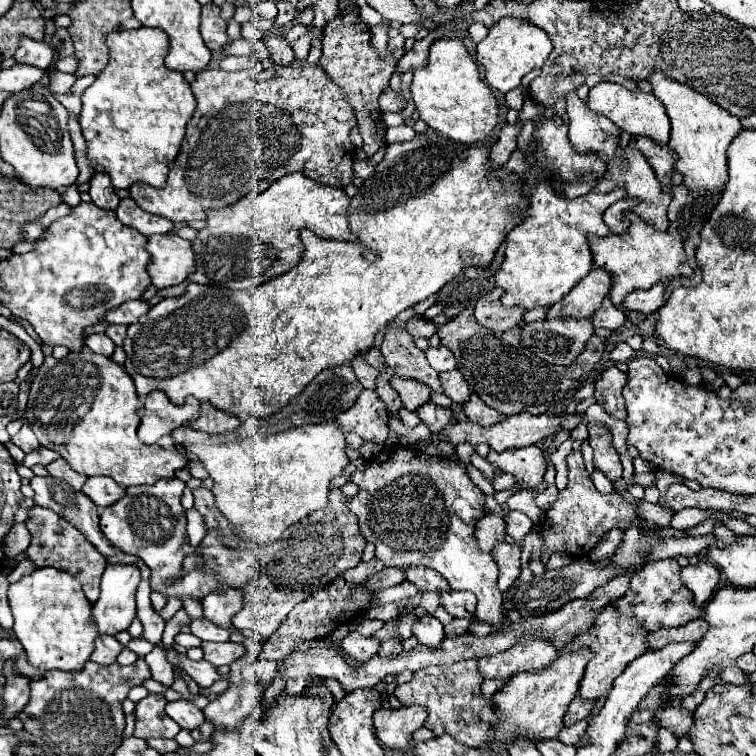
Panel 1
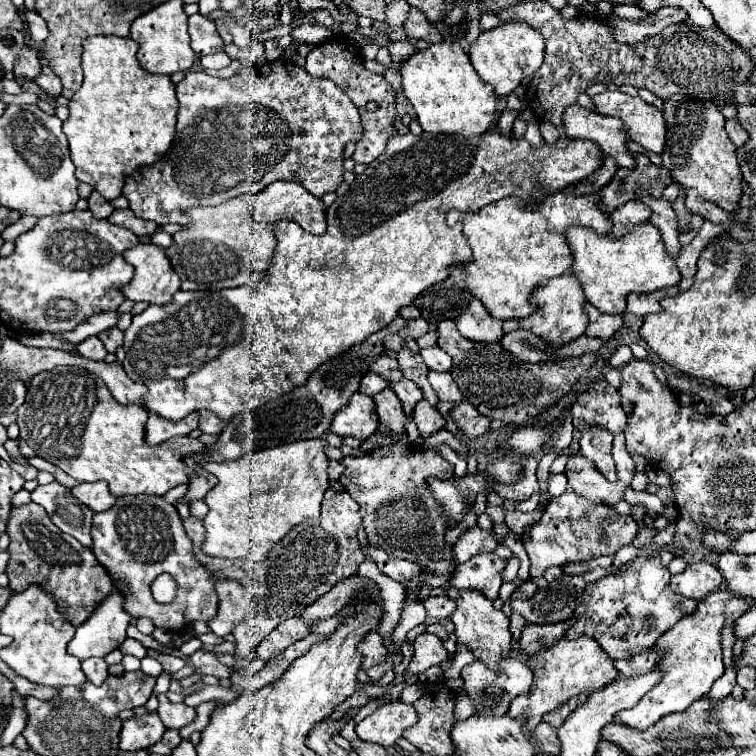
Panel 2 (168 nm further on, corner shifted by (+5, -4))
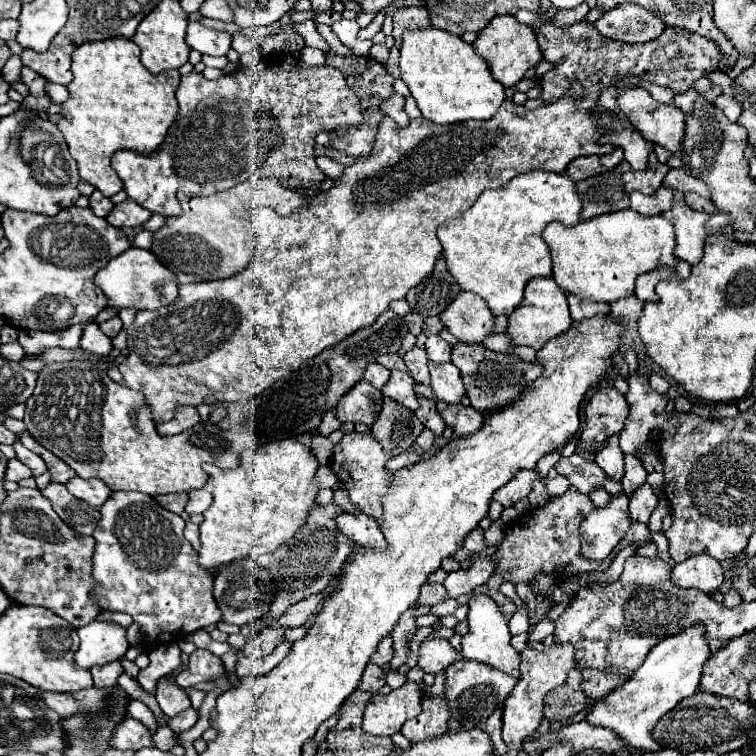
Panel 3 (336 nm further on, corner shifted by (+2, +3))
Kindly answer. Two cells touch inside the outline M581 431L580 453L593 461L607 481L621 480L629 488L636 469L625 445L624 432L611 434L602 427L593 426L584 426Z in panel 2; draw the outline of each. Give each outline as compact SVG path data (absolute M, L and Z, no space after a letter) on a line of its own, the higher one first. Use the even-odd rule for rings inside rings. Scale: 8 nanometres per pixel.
M584 426L579 440L580 453L593 461L595 468L610 483L618 480L612 457L614 434L602 427Z
M624 432L614 433L612 457L617 470L617 478L629 488L636 472L634 460L627 451Z

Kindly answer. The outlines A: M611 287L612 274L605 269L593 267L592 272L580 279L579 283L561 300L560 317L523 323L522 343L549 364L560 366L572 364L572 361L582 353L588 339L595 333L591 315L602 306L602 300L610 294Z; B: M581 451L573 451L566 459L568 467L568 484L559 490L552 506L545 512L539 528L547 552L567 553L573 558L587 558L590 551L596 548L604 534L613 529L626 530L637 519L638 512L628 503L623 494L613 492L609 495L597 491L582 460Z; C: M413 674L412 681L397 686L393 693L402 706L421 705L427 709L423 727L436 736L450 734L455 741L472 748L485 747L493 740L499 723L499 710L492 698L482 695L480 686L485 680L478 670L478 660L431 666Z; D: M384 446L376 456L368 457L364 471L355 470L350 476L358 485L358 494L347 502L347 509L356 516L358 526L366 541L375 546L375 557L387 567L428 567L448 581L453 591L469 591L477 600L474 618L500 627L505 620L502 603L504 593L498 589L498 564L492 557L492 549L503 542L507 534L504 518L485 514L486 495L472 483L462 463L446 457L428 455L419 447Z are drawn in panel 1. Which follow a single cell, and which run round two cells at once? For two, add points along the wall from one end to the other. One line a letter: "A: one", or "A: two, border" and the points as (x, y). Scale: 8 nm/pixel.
A: two, border (561, 316), (576, 318), (590, 318)
B: one
C: one
D: two, border (485, 514), (475, 523), (474, 535), (478, 545), (484, 551), (490, 552)

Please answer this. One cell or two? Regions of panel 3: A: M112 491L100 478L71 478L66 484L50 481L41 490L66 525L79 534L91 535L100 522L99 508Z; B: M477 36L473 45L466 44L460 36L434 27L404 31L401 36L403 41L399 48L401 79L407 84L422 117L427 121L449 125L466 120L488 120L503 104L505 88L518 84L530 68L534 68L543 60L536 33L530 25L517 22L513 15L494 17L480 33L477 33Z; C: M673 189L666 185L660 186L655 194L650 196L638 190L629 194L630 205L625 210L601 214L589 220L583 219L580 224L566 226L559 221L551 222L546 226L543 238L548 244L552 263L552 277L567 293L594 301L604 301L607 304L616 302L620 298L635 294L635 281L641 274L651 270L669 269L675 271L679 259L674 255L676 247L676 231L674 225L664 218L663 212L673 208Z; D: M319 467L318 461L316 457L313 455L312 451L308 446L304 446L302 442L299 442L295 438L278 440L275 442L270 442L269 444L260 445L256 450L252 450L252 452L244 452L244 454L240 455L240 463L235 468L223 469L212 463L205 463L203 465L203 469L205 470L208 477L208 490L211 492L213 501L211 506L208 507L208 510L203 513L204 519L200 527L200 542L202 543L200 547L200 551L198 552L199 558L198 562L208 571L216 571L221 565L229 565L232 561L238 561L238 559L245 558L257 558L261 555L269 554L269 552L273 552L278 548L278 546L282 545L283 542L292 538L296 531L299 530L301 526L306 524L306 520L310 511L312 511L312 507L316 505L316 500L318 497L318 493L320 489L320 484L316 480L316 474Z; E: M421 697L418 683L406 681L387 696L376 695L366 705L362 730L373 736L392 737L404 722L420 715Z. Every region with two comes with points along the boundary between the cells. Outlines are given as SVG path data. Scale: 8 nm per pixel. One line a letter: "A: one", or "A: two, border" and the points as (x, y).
A: two, border (65, 485), (76, 497), (94, 505), (98, 509)
B: two, border (473, 45), (473, 49), (486, 62), (489, 72), (505, 87)
C: two, border (628, 207), (644, 216), (662, 215)
D: one
E: one

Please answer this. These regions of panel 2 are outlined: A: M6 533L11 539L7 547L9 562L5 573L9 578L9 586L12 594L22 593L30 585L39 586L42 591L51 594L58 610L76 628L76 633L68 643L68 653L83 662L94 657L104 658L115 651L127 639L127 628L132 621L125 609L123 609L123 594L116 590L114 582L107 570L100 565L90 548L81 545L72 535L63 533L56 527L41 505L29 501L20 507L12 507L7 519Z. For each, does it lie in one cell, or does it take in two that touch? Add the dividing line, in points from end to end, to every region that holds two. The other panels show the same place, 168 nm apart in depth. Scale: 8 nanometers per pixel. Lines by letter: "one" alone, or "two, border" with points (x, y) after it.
A: two, border (115, 589), (81, 624), (75, 627)

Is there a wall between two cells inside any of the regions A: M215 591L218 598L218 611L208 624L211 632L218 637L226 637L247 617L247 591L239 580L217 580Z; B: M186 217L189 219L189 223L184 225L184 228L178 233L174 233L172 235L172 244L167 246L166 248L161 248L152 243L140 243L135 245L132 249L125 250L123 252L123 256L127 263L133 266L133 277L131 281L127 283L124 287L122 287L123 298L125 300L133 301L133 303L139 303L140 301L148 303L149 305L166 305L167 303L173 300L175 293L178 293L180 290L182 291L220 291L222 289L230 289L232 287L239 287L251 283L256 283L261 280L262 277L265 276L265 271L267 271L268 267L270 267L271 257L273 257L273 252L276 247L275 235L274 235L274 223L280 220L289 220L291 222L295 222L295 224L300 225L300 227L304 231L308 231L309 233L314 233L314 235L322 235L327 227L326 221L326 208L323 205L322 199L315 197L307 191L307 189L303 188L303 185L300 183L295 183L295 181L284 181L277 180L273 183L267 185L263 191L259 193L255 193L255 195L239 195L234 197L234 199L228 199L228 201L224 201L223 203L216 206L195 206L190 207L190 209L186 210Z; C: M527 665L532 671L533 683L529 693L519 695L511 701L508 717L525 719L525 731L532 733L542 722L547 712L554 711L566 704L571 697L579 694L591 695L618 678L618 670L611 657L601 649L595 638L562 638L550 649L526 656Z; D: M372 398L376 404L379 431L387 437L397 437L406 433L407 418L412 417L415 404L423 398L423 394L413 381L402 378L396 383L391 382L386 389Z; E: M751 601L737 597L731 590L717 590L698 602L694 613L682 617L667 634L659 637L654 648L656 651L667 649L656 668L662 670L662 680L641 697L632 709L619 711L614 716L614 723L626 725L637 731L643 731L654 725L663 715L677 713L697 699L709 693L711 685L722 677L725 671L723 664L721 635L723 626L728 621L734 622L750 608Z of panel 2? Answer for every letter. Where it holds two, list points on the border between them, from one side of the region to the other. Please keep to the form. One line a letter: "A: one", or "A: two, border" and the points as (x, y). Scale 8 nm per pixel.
A: one
B: two, border (166, 248), (165, 254), (179, 277), (180, 289)
C: one
D: two, border (389, 386), (398, 398), (401, 408), (407, 417)
E: one

